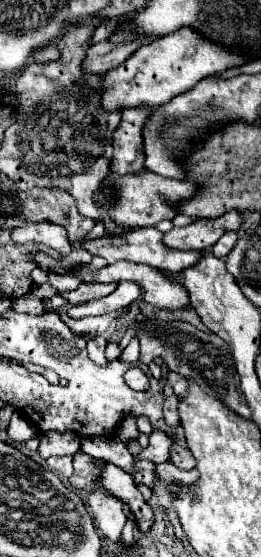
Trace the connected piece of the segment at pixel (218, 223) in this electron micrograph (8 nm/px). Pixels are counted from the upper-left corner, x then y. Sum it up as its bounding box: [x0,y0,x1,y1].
[162,210,242,250]

